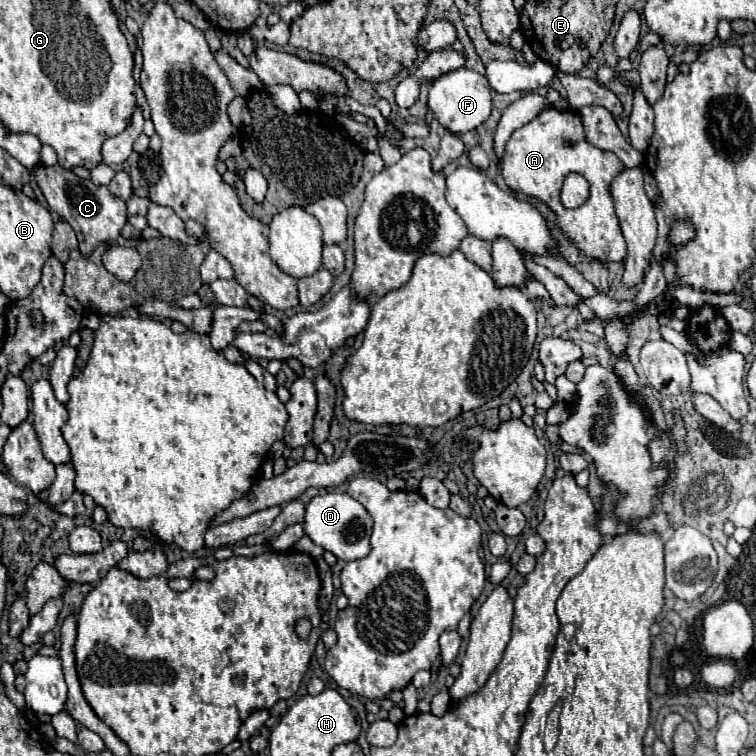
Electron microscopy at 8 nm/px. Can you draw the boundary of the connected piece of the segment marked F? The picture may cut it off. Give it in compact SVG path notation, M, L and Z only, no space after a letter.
M459 68L439 76L429 90L429 108L435 112L435 118L453 134L469 132L483 124L491 114L491 88L483 74L471 68Z

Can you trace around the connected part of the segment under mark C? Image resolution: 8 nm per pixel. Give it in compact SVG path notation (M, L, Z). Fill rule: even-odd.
M55 164L55 166L37 166L37 168L33 170L33 174L35 174L35 182L39 184L39 188L41 188L41 192L43 192L45 200L47 200L49 208L55 210L63 220L67 220L67 222L71 224L71 228L77 232L79 244L81 244L79 232L89 232L89 230L91 230L91 238L85 238L85 240L91 240L91 242L93 242L93 250L95 250L95 246L97 246L99 242L115 242L115 240L117 240L117 236L119 236L123 224L127 222L127 212L125 212L125 202L123 202L121 198L113 196L113 194L107 190L107 186L93 184L91 180L81 180L75 172L65 170L65 168L59 166L59 164Z

